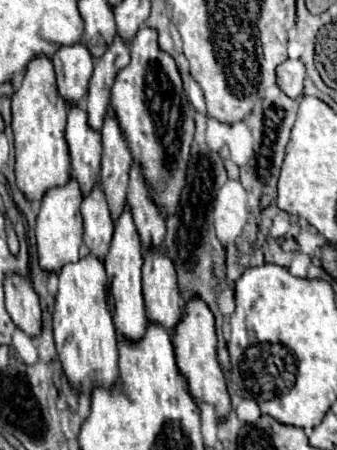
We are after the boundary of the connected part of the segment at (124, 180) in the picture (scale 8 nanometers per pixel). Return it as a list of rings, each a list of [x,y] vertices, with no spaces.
[[[108,113],[102,127],[100,185],[106,195],[106,203],[114,221],[118,221],[118,217],[122,215],[126,207],[130,167],[132,167],[132,155],[130,155],[130,149],[126,149],[122,129],[118,129],[118,121],[114,121],[114,115]]]

